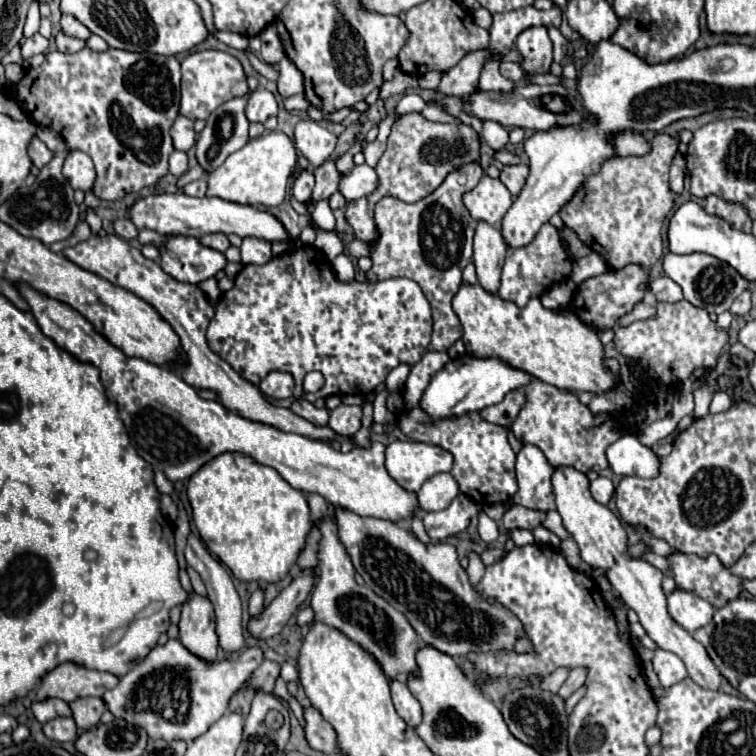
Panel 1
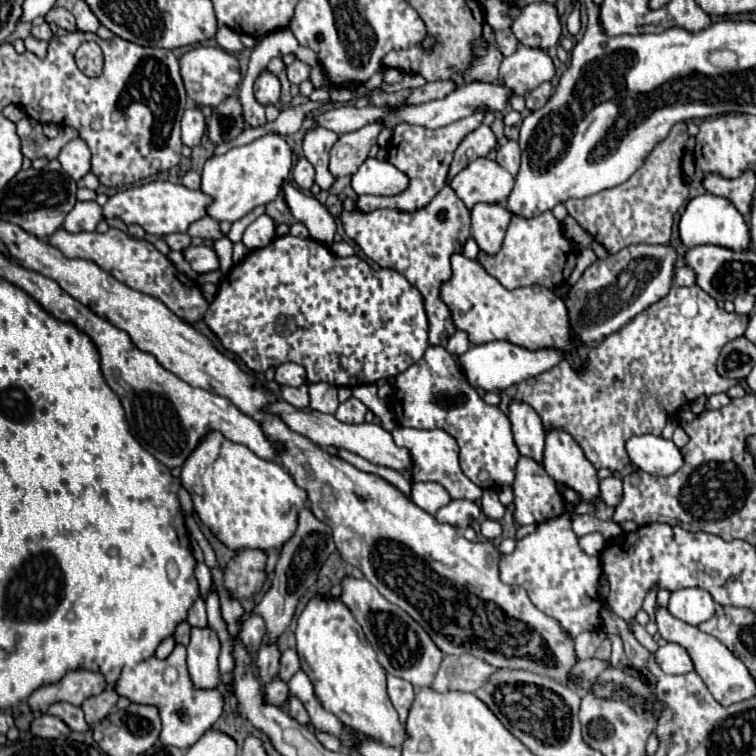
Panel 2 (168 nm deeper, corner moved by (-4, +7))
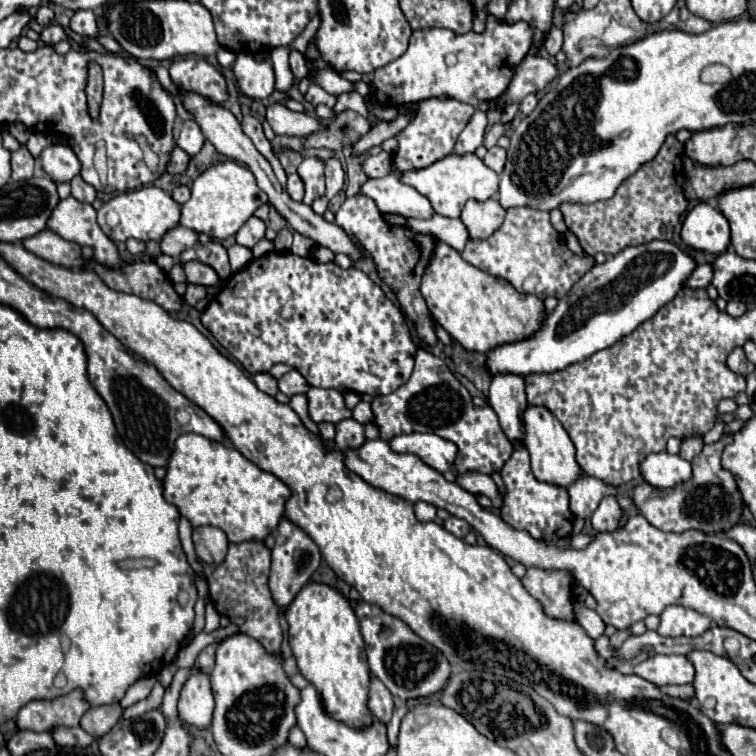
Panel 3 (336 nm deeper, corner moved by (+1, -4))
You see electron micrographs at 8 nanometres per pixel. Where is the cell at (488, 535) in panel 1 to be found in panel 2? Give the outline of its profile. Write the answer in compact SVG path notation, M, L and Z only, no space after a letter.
M396 427L392 431L394 443L398 447L406 447L410 451L412 467L406 471L408 481L434 481L440 483L448 489L452 499L470 499L478 501L482 497L482 489L474 485L460 469L458 465L458 445L452 435L448 435L442 429L432 429L432 431L422 431L422 429L408 429L408 427Z

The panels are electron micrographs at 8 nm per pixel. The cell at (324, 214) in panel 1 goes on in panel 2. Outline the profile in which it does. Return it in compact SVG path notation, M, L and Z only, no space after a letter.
M320 125L308 129L304 133L304 155L316 169L316 185L322 191L328 191L334 183L334 177L328 171L328 159L330 159L330 147L336 143L338 135L334 131L328 131Z

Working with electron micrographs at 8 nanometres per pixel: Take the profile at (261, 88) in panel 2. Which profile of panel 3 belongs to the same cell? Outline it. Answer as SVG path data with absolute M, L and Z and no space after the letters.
M263 60L259 64L247 64L247 66L235 64L233 72L241 90L249 98L265 100L275 90L275 74L273 74L273 64L269 60Z

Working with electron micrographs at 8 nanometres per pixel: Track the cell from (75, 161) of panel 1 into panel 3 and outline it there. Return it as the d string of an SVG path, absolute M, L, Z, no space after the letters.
M51 144L43 148L41 164L43 164L43 170L55 182L71 182L71 178L77 176L81 170L79 158L71 150L71 146L63 146L63 144Z

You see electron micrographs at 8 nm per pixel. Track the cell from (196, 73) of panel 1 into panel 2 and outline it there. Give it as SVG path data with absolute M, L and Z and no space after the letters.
M196 47L182 55L180 59L180 73L184 79L184 87L188 93L188 99L196 107L216 107L220 101L232 93L238 91L240 85L240 65L238 59L224 51L222 47Z

